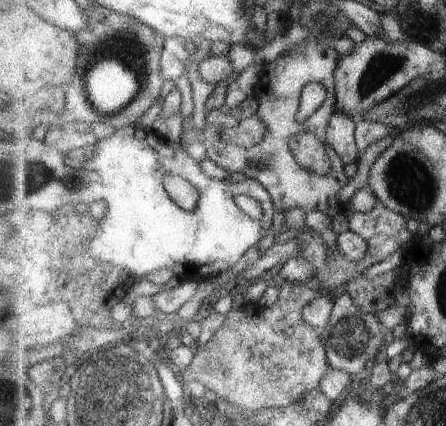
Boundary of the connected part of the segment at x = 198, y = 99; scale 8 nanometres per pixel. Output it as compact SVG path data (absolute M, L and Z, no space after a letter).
M196 57L193 62L191 62L188 66L188 71L186 71L186 75L190 78L189 87L192 92L192 101L193 101L193 114L192 121L194 121L194 127L200 131L200 133L204 132L205 128L205 111L204 106L208 97L216 88L216 84L205 82L200 79L200 73L198 71L198 67L201 63L199 57Z

